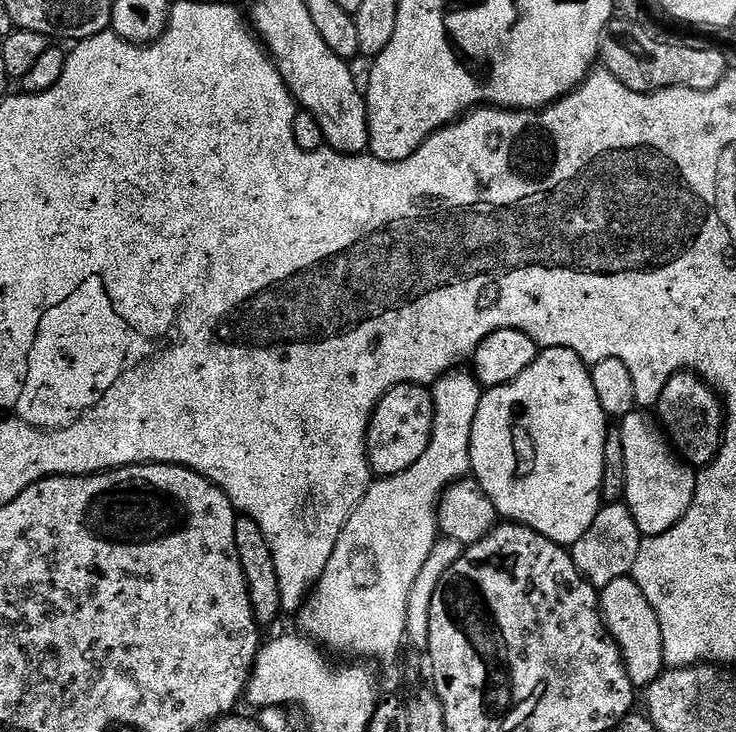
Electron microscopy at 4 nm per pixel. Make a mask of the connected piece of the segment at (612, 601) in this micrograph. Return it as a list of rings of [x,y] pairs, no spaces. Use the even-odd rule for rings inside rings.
[[[631,576],[614,578],[614,582],[610,582],[610,586],[599,589],[598,595],[600,597],[600,616],[604,619],[604,627],[608,629],[612,641],[620,648],[624,659],[624,669],[633,689],[647,689],[648,685],[653,684],[666,668],[662,650],[662,626],[658,626],[658,614],[654,614],[654,606],[650,606],[650,602],[646,602],[646,594],[642,594],[638,582]]]

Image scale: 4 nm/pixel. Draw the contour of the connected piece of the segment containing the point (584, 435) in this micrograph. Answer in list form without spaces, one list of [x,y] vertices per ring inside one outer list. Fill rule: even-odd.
[[[545,348],[537,355],[533,364],[526,366],[526,370],[522,370],[522,374],[518,374],[518,378],[514,378],[514,382],[506,382],[497,388],[487,389],[481,395],[478,414],[474,414],[474,430],[470,434],[471,475],[489,496],[499,515],[505,521],[526,526],[530,530],[550,538],[550,542],[555,544],[574,545],[578,542],[578,538],[582,538],[582,534],[586,534],[586,530],[590,530],[590,522],[594,522],[594,518],[602,507],[600,487],[602,486],[604,451],[609,427],[609,417],[604,415],[602,406],[598,402],[598,394],[594,394],[594,382],[589,365],[585,364],[584,360],[578,358],[578,354],[574,354],[574,350],[569,348]]]

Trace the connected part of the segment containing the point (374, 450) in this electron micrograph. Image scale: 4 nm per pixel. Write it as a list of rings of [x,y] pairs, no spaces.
[[[399,384],[381,398],[372,411],[372,421],[368,427],[368,465],[372,467],[373,477],[383,478],[402,474],[430,446],[434,430],[434,402],[432,393],[422,384]]]

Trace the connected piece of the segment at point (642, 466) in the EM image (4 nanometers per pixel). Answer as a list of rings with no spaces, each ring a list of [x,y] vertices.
[[[644,410],[632,412],[619,421],[618,427],[622,434],[622,450],[626,450],[626,490],[623,503],[628,505],[634,522],[638,522],[641,537],[661,536],[666,534],[690,510],[690,502],[694,502],[696,489],[696,472],[678,455],[672,447],[663,427],[655,415]]]

